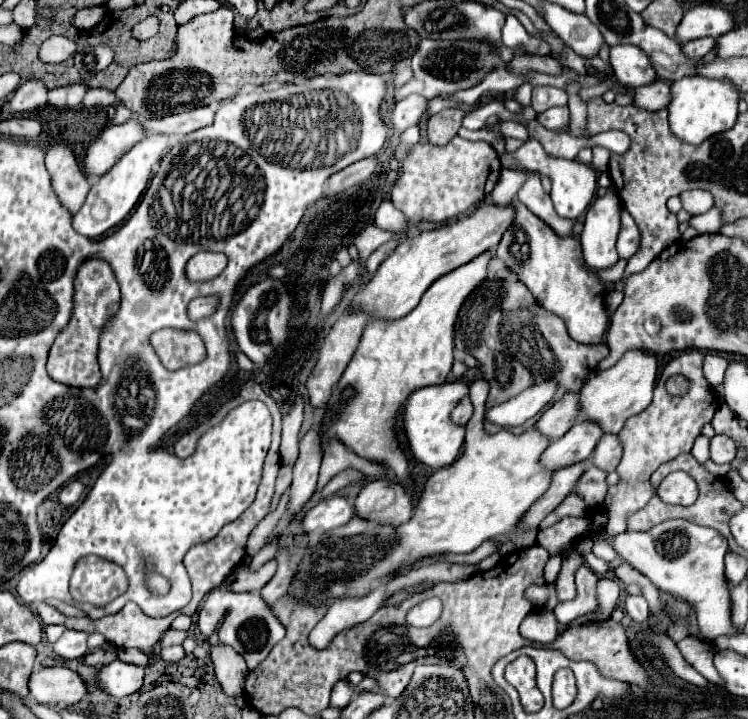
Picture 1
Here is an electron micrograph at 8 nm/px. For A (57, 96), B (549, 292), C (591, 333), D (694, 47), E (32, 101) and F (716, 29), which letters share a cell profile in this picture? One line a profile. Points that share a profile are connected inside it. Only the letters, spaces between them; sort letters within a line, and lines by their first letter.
A
B C
D
E
F

